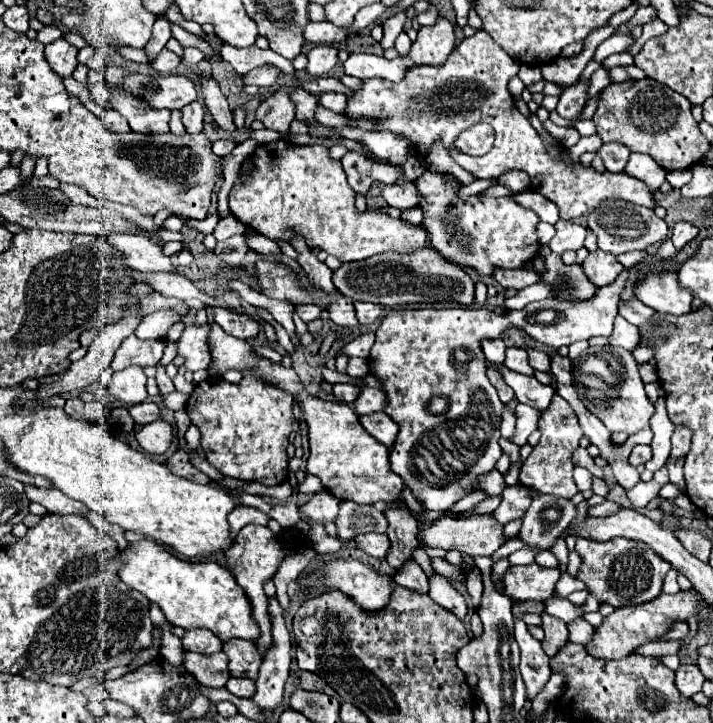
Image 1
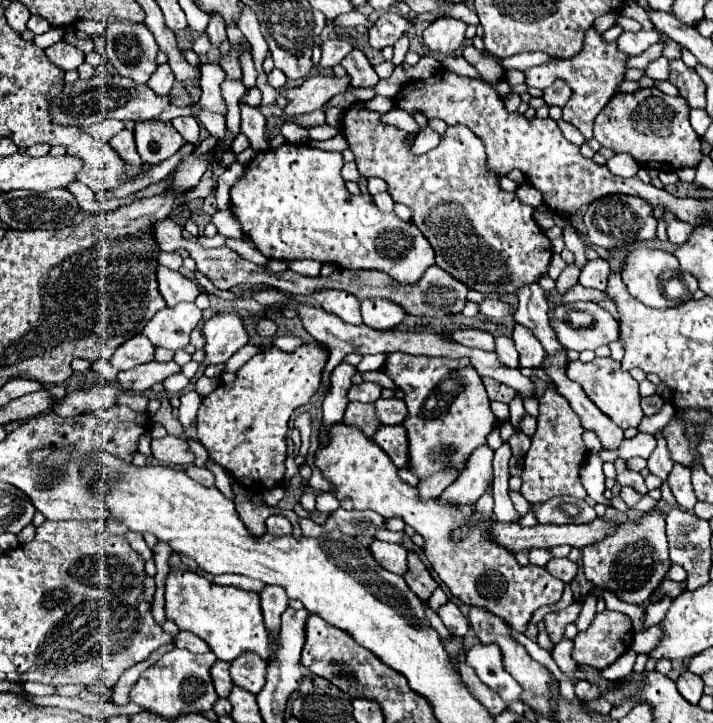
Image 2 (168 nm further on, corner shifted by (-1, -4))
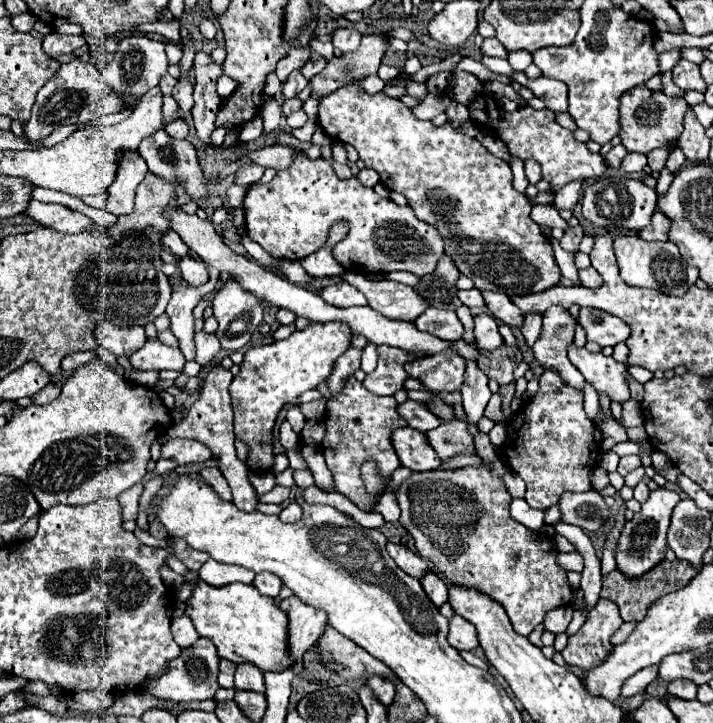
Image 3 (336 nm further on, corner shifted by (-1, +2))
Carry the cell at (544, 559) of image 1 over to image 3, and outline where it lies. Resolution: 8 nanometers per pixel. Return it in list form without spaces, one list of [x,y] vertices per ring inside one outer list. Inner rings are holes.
[[[575,550],[569,554],[559,554],[559,566],[565,570],[573,570],[573,572],[583,572],[583,556]]]

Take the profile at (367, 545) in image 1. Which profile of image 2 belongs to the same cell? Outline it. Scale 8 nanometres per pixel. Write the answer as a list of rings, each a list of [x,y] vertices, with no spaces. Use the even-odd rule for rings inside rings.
[[[373,540],[371,546],[367,546],[371,556],[375,558],[375,562],[393,572],[393,574],[405,574],[407,570],[407,550],[401,544],[389,544],[389,542],[381,542],[381,540]]]

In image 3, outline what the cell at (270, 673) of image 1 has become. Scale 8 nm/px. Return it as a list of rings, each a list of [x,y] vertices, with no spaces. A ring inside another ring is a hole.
[[[259,572],[259,574],[255,574],[253,586],[255,586],[263,596],[277,598],[283,584],[281,584],[279,576],[275,576],[275,574],[271,574],[271,572]]]

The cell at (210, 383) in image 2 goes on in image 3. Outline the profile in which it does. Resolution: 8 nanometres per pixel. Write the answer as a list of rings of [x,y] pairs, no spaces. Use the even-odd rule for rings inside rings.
[[[215,364],[207,378],[203,380],[203,388],[201,388],[201,394],[199,394],[199,400],[191,406],[191,410],[187,412],[187,416],[179,422],[179,424],[173,424],[171,428],[167,428],[167,432],[159,438],[161,444],[173,440],[173,438],[189,438],[189,440],[197,440],[201,444],[205,444],[207,448],[211,448],[213,452],[213,458],[221,470],[221,474],[225,476],[225,480],[229,482],[231,486],[231,492],[233,492],[233,504],[237,508],[241,508],[243,512],[255,512],[255,506],[257,506],[257,496],[255,496],[255,490],[249,482],[249,470],[247,466],[237,458],[235,454],[235,446],[233,446],[233,440],[235,440],[235,434],[233,434],[233,410],[231,410],[231,396],[229,396],[229,384],[233,380],[233,374],[229,370],[225,370],[221,364]]]

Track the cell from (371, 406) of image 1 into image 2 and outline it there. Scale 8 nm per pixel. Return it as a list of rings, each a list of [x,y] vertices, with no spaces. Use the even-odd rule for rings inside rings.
[[[379,398],[375,402],[375,414],[377,420],[383,424],[401,424],[403,418],[407,416],[407,406],[399,398],[391,398],[391,400]]]

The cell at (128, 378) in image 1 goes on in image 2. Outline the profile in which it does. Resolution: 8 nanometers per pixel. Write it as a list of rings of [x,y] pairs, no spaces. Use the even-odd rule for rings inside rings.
[[[149,362],[149,364],[143,364],[143,366],[135,366],[135,370],[119,372],[117,384],[127,392],[141,394],[141,392],[151,390],[153,384],[157,384],[157,382],[165,380],[167,376],[177,374],[177,372],[181,372],[181,368],[175,362],[165,362],[165,364]]]

